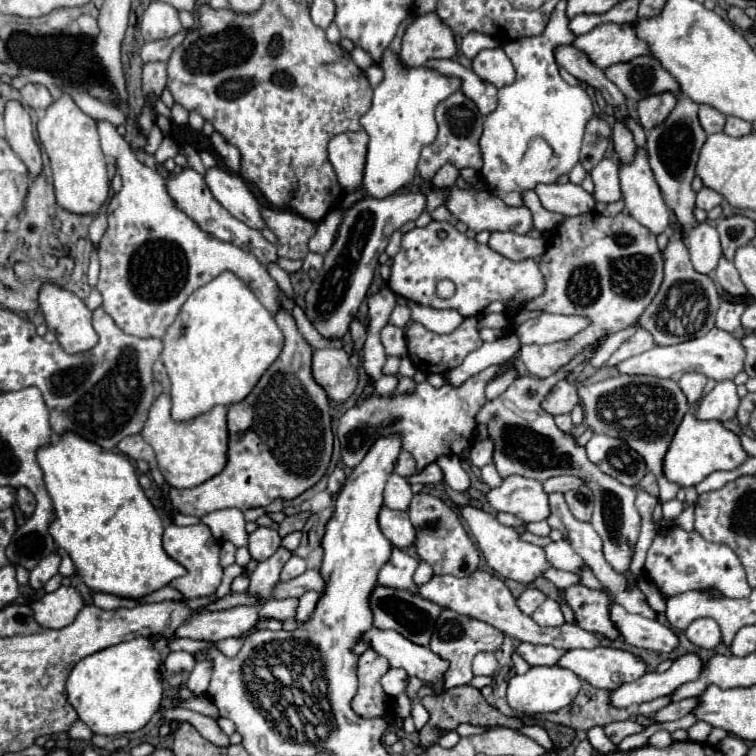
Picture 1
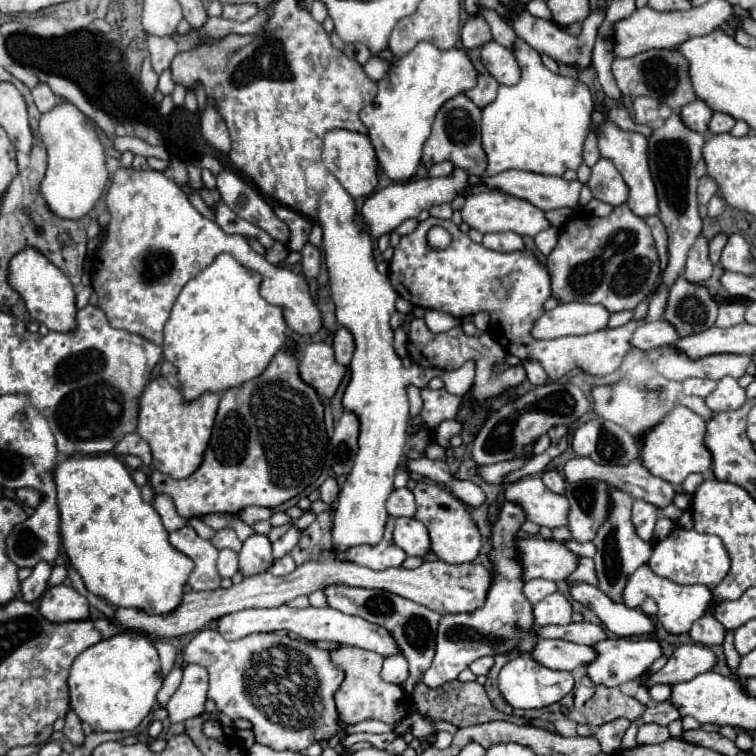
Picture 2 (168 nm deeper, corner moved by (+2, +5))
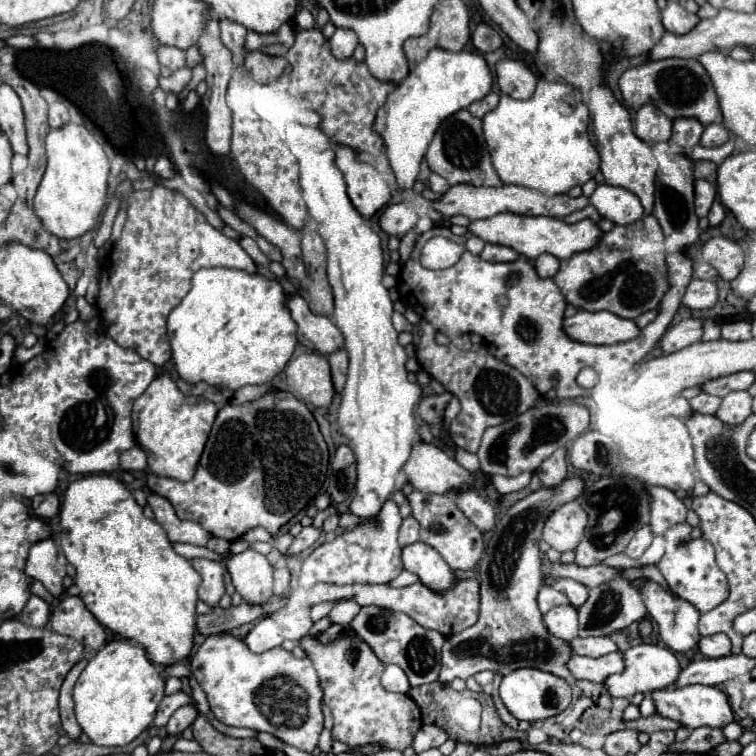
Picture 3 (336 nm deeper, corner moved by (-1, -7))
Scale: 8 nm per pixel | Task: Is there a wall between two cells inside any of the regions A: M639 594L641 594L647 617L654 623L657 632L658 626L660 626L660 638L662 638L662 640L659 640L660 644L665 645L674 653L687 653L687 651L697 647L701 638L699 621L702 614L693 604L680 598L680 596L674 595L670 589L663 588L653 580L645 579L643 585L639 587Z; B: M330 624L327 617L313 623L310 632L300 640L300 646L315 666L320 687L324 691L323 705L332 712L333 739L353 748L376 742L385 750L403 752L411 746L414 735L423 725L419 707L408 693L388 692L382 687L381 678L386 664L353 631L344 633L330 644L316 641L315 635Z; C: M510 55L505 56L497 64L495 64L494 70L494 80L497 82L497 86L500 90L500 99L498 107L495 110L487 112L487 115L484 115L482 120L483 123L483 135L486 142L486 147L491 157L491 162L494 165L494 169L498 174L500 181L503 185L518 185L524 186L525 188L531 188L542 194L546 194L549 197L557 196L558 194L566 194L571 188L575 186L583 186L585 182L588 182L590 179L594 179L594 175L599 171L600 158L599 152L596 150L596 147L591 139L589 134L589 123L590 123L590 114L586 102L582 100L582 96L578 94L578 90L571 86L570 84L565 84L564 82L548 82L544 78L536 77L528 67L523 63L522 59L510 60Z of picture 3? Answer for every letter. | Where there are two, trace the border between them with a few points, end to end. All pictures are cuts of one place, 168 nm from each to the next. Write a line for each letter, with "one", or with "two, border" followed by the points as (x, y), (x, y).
A: one
B: one
C: two, border (539, 78), (535, 83), (532, 93), (526, 98), (517, 99), (505, 93), (500, 94)

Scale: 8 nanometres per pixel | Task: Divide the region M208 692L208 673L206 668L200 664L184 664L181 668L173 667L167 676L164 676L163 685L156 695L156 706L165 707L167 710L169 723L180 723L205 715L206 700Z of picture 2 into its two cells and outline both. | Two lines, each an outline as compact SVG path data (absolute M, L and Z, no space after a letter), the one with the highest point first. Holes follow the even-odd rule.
M184 664L182 667L182 679L179 688L171 696L171 699L164 706L167 710L169 723L180 723L195 718L196 716L205 715L206 713L206 700L208 692L208 673L206 668L201 667L200 664Z
M173 667L167 676L164 676L163 685L156 695L156 706L164 707L171 699L171 696L177 691L182 679L182 667Z

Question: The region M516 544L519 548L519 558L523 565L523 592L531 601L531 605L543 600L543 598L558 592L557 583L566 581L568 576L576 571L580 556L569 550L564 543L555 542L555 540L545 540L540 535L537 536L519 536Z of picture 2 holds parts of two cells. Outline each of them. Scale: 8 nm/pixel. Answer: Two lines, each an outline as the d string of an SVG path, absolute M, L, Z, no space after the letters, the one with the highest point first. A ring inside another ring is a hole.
M540 535L519 536L516 544L523 565L523 582L534 578L551 579L555 583L566 581L576 571L580 556L564 543L545 540Z
M534 578L534 580L524 583L523 592L526 598L531 601L531 605L535 605L550 594L558 592L558 586L551 579Z

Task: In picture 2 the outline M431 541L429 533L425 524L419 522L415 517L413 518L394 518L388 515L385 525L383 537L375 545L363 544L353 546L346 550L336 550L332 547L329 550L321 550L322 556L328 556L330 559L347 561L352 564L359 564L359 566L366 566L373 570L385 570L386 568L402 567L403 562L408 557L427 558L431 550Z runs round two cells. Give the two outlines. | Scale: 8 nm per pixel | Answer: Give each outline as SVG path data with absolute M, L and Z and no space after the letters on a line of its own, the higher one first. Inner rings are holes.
M388 515L383 537L375 545L363 544L353 546L346 550L336 550L332 547L329 550L321 550L322 556L328 556L330 559L347 561L359 566L366 566L373 570L385 570L386 568L402 567L403 562L408 558L405 551L397 547L393 542L392 534L395 520L393 516Z
M396 518L392 534L393 542L405 551L407 557L427 558L431 541L425 524L413 518Z

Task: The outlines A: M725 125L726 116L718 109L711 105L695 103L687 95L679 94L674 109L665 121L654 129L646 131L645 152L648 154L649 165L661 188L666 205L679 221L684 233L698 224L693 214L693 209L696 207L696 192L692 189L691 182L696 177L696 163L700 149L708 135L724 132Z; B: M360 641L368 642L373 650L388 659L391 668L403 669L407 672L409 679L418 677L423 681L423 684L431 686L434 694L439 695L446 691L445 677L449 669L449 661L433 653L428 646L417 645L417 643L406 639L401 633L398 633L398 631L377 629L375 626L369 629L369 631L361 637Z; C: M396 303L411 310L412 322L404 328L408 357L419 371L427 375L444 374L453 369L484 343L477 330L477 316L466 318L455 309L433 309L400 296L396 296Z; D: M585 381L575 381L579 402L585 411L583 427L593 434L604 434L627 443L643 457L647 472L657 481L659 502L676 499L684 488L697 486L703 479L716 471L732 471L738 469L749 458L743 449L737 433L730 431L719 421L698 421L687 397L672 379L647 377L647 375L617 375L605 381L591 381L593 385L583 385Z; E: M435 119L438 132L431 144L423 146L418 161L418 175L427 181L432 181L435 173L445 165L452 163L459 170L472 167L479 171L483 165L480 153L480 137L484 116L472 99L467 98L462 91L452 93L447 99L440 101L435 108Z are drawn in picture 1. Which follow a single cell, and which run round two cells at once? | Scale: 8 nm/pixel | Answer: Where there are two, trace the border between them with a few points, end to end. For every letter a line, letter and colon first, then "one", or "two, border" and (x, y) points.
A: two, border (700, 104), (697, 112), (698, 121), (707, 135)
B: one
C: two, border (465, 317), (451, 332), (441, 334), (434, 332), (420, 322), (412, 322)
D: two, border (691, 410), (679, 422), (662, 459), (664, 474), (670, 480), (676, 482), (681, 490)
E: one

